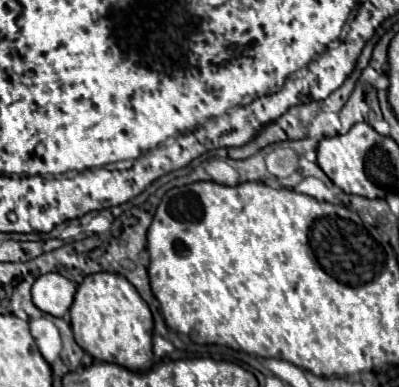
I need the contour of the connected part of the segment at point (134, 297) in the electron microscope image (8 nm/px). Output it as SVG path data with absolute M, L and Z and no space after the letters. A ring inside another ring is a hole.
M110 272L86 276L78 286L70 316L78 346L92 358L126 366L126 370L148 370L152 366L152 314L136 288L124 276Z

